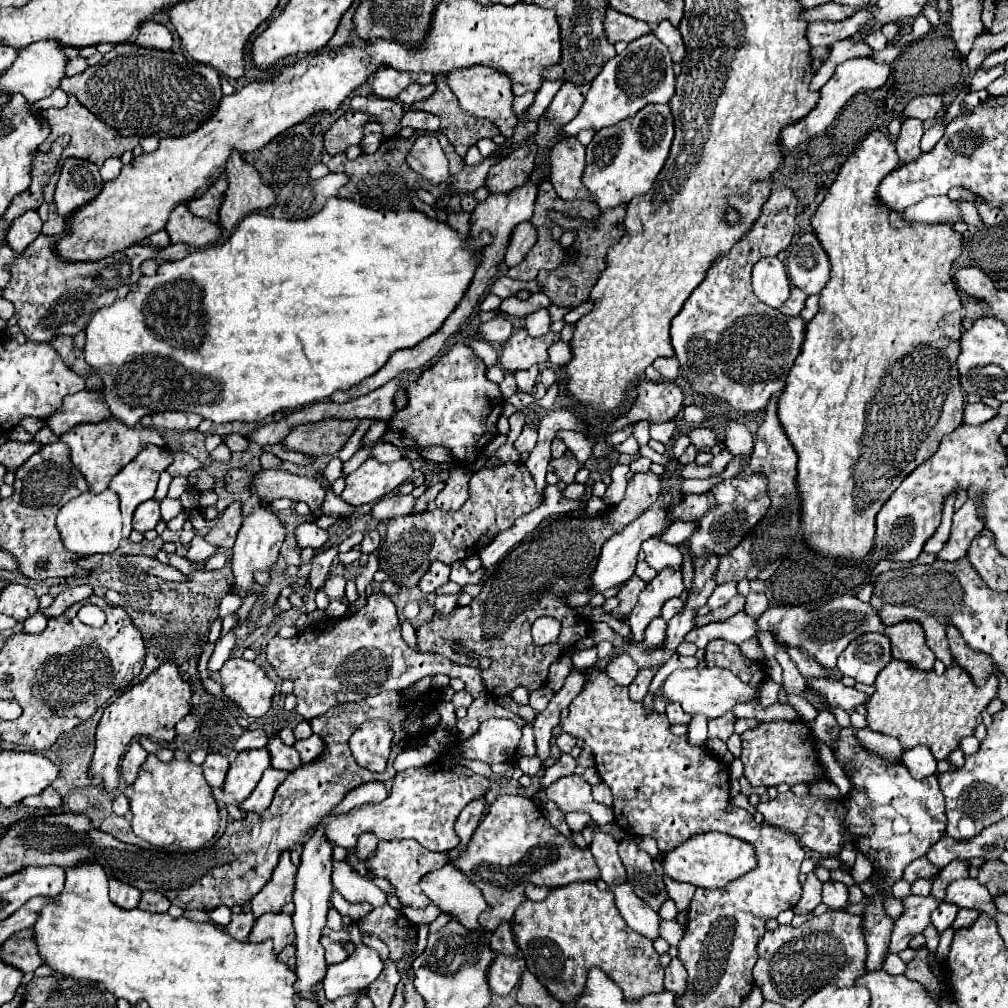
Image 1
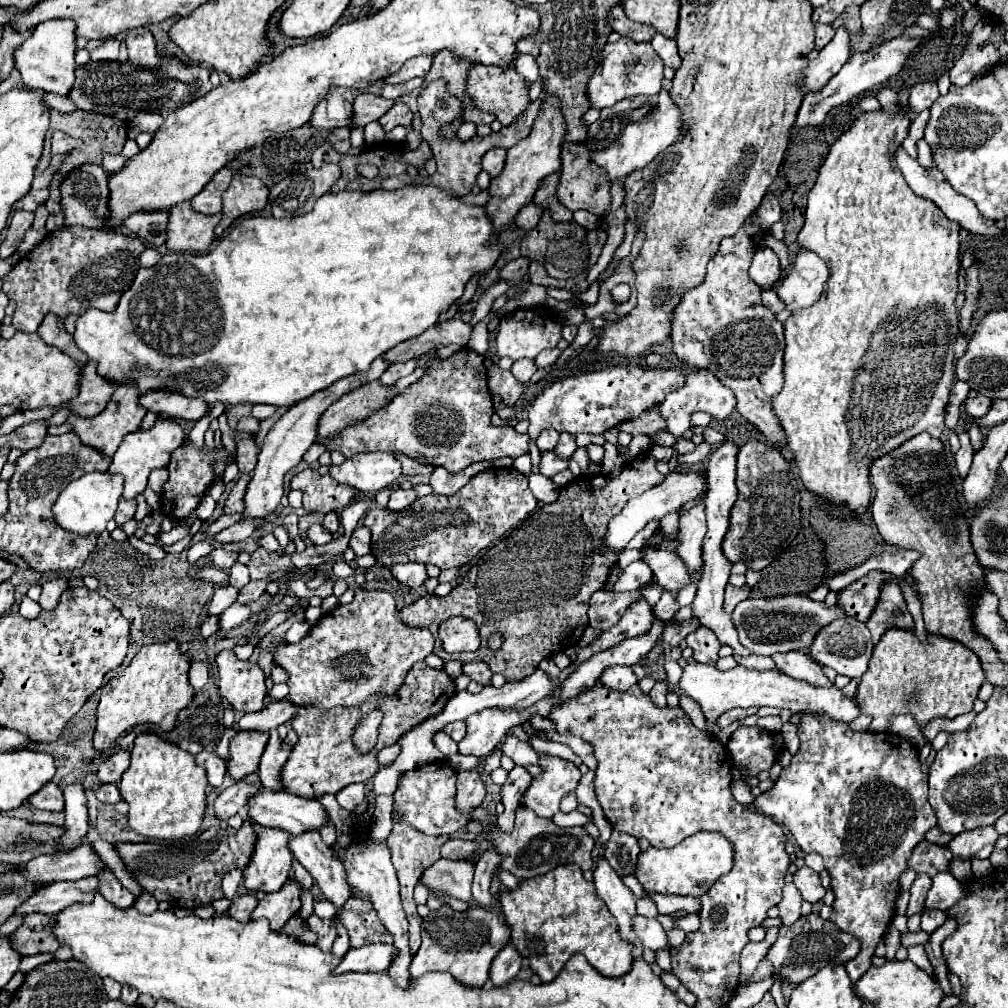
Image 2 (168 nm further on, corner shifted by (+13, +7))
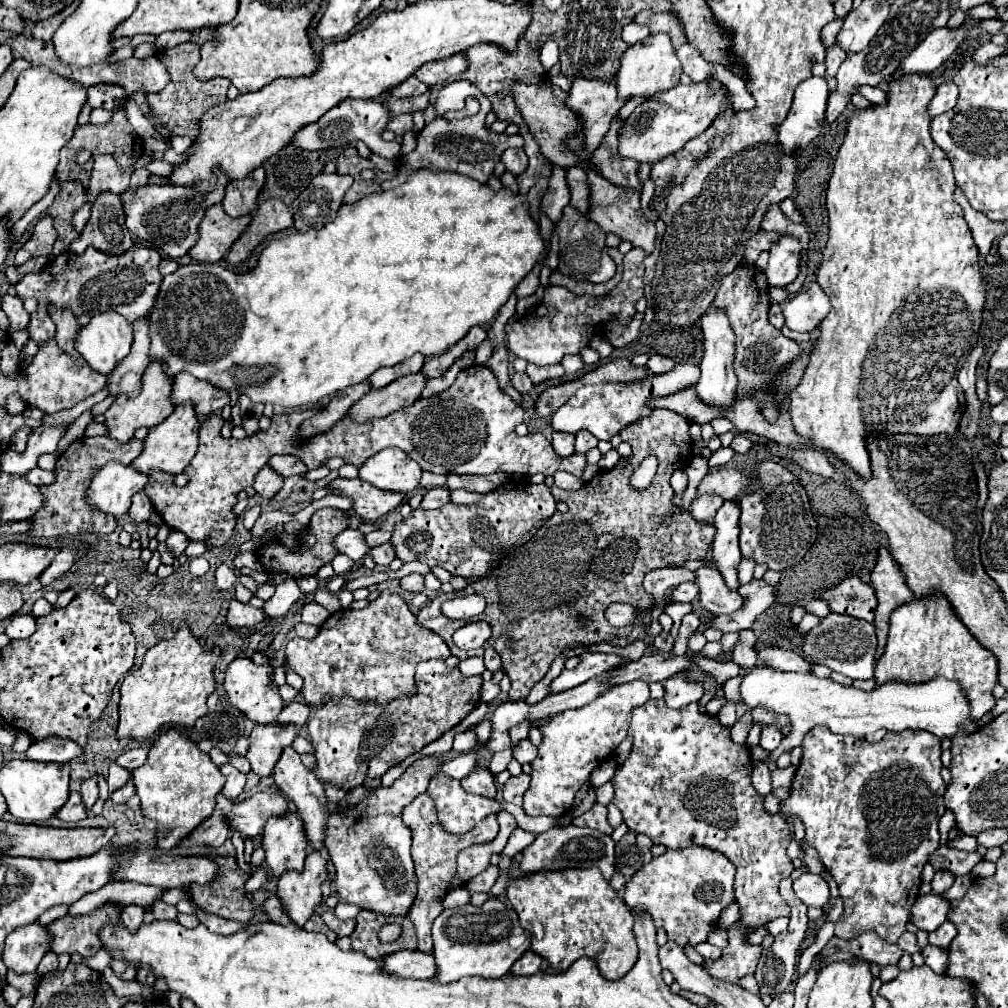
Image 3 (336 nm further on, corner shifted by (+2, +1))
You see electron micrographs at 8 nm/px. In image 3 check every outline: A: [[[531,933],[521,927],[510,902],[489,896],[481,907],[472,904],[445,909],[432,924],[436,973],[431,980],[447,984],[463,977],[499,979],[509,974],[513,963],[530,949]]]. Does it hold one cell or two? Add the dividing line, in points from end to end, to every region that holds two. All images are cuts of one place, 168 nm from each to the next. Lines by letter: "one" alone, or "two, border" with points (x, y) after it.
A: one

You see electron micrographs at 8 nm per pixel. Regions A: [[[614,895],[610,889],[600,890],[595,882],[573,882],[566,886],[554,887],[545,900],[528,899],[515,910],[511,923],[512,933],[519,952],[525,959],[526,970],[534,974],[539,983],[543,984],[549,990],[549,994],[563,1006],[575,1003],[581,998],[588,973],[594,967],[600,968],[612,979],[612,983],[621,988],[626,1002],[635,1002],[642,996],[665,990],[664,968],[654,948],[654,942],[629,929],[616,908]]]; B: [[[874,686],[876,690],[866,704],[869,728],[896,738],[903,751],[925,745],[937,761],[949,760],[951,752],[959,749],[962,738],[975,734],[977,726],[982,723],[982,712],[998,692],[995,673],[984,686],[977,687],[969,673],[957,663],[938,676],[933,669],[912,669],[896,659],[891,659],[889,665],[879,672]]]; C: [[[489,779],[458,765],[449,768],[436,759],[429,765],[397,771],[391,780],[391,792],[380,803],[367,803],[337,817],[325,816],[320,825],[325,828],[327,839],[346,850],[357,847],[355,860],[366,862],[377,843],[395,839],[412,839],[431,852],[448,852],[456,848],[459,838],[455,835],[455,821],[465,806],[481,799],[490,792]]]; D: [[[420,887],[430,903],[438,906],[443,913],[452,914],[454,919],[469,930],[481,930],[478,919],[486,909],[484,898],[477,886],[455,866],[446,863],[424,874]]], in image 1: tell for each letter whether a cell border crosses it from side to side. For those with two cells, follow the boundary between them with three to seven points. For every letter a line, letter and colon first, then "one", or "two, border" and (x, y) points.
A: one
B: one
C: two, border (380, 840), (372, 833), (364, 832), (358, 838), (356, 845)
D: one

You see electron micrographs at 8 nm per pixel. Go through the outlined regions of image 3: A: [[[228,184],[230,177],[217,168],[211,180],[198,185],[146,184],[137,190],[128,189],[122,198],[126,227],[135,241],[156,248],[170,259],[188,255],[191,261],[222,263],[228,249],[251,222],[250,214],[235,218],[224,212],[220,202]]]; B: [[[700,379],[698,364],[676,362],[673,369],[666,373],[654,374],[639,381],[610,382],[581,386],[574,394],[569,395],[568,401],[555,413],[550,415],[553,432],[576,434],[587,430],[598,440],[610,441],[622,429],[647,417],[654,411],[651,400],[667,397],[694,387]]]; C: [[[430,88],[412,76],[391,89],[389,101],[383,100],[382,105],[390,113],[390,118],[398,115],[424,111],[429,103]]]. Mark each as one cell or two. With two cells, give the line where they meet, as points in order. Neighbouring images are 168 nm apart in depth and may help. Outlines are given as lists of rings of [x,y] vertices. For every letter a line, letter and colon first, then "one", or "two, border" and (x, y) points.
A: two, border (219, 204), (212, 204), (202, 215), (198, 222), (197, 239), (186, 254)
B: one
C: two, border (429, 92), (406, 98), (390, 98)

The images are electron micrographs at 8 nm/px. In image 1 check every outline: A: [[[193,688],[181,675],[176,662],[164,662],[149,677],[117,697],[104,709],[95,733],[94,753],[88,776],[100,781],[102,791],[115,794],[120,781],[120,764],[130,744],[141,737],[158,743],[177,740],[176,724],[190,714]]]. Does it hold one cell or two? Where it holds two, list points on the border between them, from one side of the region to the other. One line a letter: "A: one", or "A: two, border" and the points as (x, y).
A: one

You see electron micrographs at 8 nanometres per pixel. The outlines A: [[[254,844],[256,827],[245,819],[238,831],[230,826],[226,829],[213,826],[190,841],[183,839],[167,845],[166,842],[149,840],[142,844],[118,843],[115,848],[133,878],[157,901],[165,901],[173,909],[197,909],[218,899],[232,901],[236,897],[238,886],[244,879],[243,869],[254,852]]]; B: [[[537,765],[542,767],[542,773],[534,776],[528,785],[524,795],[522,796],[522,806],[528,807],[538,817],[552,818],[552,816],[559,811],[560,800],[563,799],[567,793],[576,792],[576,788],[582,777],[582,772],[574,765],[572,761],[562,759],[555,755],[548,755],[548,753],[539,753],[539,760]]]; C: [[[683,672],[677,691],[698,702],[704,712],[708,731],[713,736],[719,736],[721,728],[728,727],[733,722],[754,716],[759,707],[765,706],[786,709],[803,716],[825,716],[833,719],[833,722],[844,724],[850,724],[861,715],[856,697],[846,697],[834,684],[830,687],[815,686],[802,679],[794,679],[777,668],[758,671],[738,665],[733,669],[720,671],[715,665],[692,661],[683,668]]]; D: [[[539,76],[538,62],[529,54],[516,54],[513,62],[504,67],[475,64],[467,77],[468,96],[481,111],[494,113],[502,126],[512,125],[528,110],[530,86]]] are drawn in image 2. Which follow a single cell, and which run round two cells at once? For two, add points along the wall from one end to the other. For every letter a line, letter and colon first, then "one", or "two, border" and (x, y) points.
A: two, border (242, 870), (240, 868), (229, 870), (221, 878), (221, 890), (224, 897)
B: one
C: two, border (757, 708), (749, 706), (726, 710), (716, 720), (721, 727)
D: two, border (513, 61), (516, 70), (530, 84)

